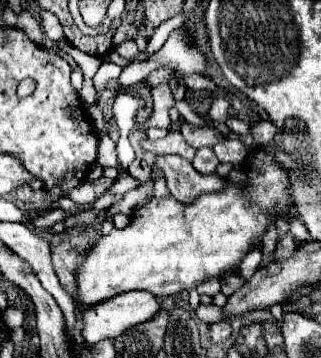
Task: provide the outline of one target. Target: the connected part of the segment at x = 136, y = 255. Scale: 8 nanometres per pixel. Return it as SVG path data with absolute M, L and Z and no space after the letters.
M273 145L257 147L245 161L245 173L249 179L245 191L229 185L225 191L201 195L191 205L179 203L177 199L173 199L173 195L167 195L163 199L153 197L145 207L137 209L125 229L113 229L109 235L99 237L77 269L77 311L79 307L93 307L133 289L143 289L157 297L175 295L197 287L207 277L223 277L229 267L239 265L241 259L253 249L253 239L261 237L267 227L277 221L277 217L287 219L287 215L293 211L293 205L289 203L287 171L283 171L283 167L275 163Z

